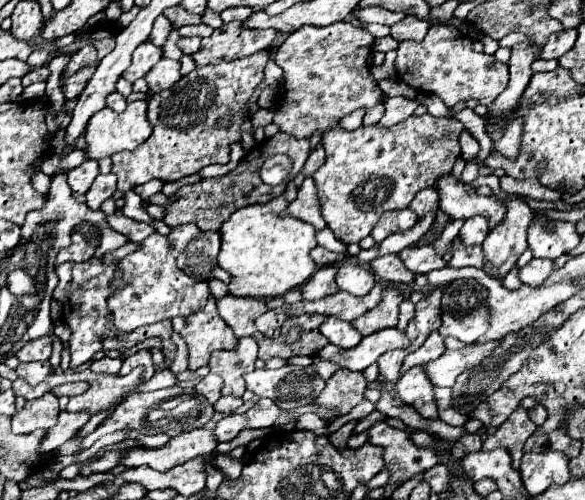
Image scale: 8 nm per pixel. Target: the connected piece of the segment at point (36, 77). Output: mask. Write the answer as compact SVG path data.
M43 66L43 68L39 68L39 70L31 70L31 72L27 72L25 76L23 76L23 88L27 88L29 84L33 84L33 82L41 82L41 80L47 80L47 76L49 76L49 70Z

